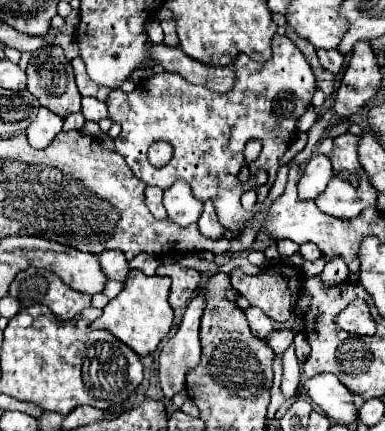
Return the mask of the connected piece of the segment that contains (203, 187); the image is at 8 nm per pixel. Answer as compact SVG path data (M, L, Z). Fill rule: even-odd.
M274 34L272 38L272 58L268 62L254 62L246 54L238 54L232 62L232 70L236 74L236 82L228 92L214 92L202 84L184 80L180 74L162 72L152 78L144 78L140 86L128 94L116 88L106 100L110 118L122 126L120 136L114 140L116 152L126 160L130 170L142 182L160 186L162 190L170 188L176 180L186 180L194 198L200 202L210 198L214 202L218 220L224 228L234 228L238 220L248 220L254 214L254 210L244 210L240 204L240 196L246 190L254 190L258 194L258 206L262 206L274 184L280 160L298 134L296 118L274 118L274 96L278 92L290 92L308 106L316 90L316 78L310 64L296 44L288 36L280 34ZM252 138L262 142L262 152L254 162L246 164L244 146ZM158 140L164 140L174 148L172 160L162 168L148 162L148 148ZM242 166L248 166L250 170L246 184L238 182ZM258 170L268 172L268 182L264 186L256 186Z

